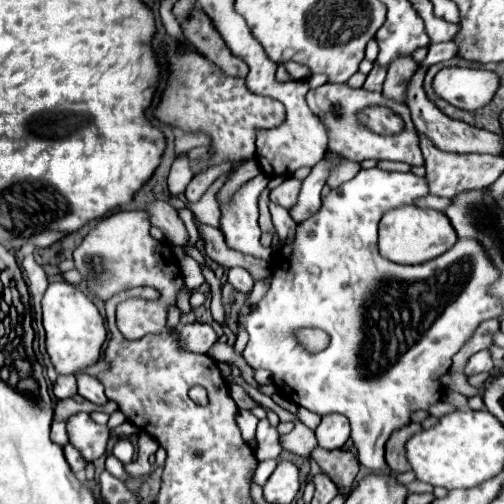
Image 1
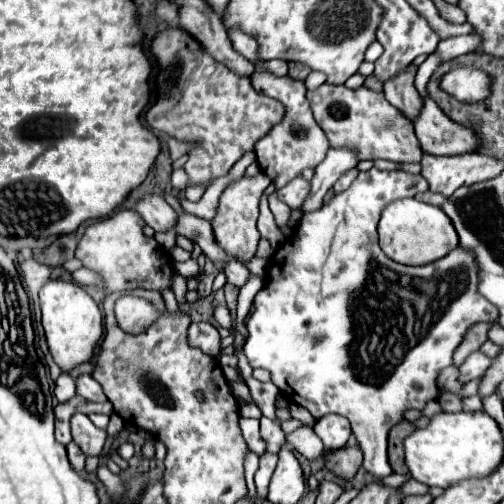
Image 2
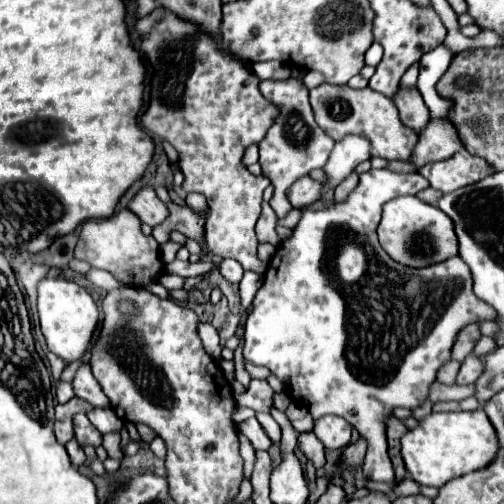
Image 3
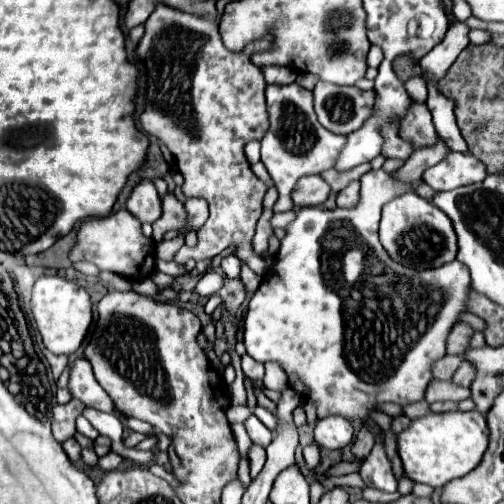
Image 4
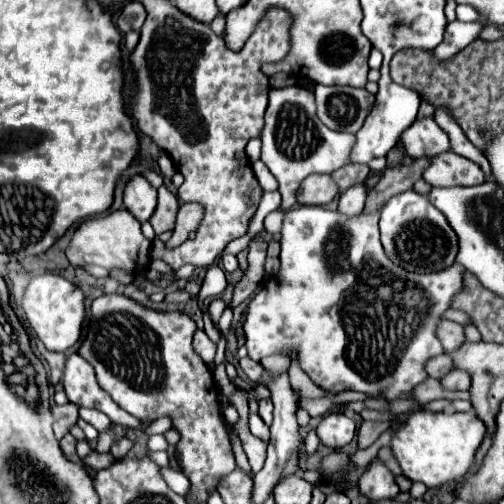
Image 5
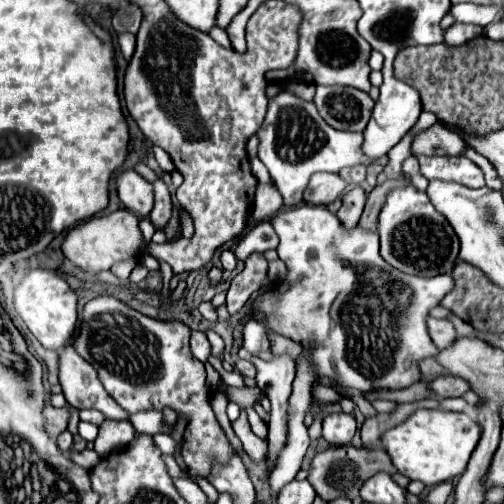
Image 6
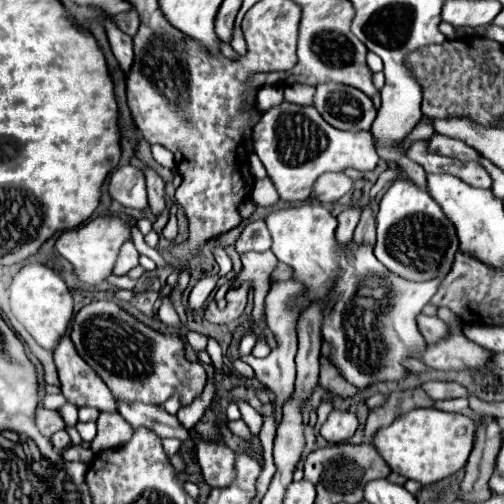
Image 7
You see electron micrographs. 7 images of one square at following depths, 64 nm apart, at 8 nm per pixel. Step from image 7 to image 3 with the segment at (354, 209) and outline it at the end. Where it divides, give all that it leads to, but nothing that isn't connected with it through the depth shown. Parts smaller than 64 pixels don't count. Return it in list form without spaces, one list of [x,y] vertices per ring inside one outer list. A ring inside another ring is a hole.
[[[352,172],[348,178],[344,178],[344,180],[336,186],[336,190],[334,190],[334,192],[336,192],[336,200],[342,202],[342,200],[344,200],[352,190],[354,190],[356,184],[358,184],[358,174]]]

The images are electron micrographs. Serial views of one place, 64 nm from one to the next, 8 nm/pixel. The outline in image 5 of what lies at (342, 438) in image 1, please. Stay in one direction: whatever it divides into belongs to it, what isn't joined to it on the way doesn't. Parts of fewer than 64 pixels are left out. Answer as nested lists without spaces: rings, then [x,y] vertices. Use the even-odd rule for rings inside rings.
[[[326,414],[316,426],[320,442],[328,448],[342,448],[354,438],[354,422],[346,414]]]

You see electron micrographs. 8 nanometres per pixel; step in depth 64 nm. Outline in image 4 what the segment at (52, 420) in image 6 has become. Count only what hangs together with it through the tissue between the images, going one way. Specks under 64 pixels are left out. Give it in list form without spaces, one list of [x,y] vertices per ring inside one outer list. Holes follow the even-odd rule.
[[[72,398],[72,400],[70,400],[68,404],[64,404],[64,406],[54,406],[52,434],[54,434],[54,438],[56,438],[58,442],[64,442],[64,440],[68,440],[68,438],[74,436],[74,430],[76,430],[74,420],[76,420],[78,414],[82,414],[84,408],[86,408],[86,406],[84,406],[80,400],[76,400],[76,398]]]

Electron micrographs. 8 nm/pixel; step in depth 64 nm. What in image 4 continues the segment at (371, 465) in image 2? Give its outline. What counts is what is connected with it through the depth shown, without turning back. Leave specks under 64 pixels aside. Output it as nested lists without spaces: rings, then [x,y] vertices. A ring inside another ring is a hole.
[[[370,170],[360,178],[360,182],[362,182],[360,184],[360,200],[358,200],[356,208],[334,208],[334,210],[300,208],[300,210],[296,210],[296,220],[286,228],[288,234],[280,242],[280,250],[274,256],[274,264],[272,264],[270,272],[266,274],[266,278],[260,284],[260,288],[256,290],[256,294],[250,298],[248,312],[244,318],[244,346],[246,346],[246,354],[252,356],[256,362],[262,362],[262,364],[264,362],[278,362],[286,374],[296,374],[298,380],[306,386],[304,396],[316,406],[318,418],[324,418],[328,414],[338,414],[338,416],[344,416],[348,420],[360,420],[364,426],[378,428],[376,422],[370,418],[370,414],[376,412],[380,404],[396,402],[400,406],[406,406],[406,404],[412,404],[412,402],[418,402],[424,398],[424,392],[432,380],[432,366],[436,360],[440,360],[446,354],[448,332],[454,328],[454,324],[460,322],[460,316],[468,312],[470,272],[458,260],[452,260],[452,262],[448,262],[440,268],[432,268],[432,270],[404,268],[398,262],[394,262],[386,254],[382,244],[378,242],[378,222],[380,222],[382,206],[386,202],[390,202],[392,198],[396,198],[408,190],[414,190],[418,184],[422,184],[422,180],[414,182],[414,184],[404,184],[384,170]],[[376,430],[376,444],[372,452],[364,458],[360,466],[360,476],[368,486],[374,486],[384,492],[396,492],[396,478],[392,474],[392,464],[384,452],[384,442],[382,442],[382,432]]]

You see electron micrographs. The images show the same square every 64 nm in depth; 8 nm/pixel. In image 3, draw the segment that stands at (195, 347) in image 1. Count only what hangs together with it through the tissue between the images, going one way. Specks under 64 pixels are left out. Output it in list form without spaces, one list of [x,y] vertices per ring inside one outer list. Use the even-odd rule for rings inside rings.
[[[200,322],[200,324],[196,326],[196,332],[198,332],[200,340],[202,340],[204,350],[206,350],[214,360],[218,360],[222,348],[220,348],[220,338],[218,338],[216,328],[214,328],[212,324],[204,324],[204,322]]]

